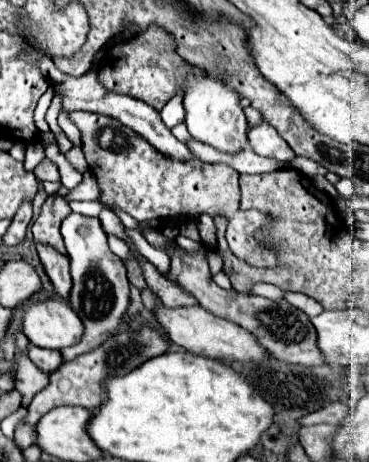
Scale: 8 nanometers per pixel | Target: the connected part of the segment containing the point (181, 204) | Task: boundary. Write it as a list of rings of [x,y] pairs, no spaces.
[[[72,111],[72,123],[82,133],[82,151],[96,177],[100,201],[112,209],[126,211],[136,221],[168,219],[186,213],[206,213],[210,217],[232,217],[238,209],[238,171],[222,163],[174,163],[162,159],[150,143],[112,117]]]

